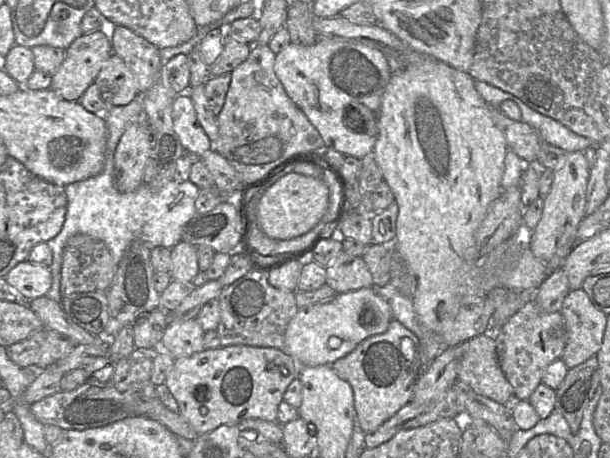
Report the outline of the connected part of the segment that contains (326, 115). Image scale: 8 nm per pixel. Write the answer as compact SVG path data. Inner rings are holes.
M319 37L319 40L310 46L290 42L276 55L274 71L288 96L318 130L326 147L361 160L371 156L379 135L381 98L392 75L386 57L379 49L361 42L334 37ZM355 106L365 106L375 113L374 119L366 122L362 130L355 130L355 124L351 125L349 118L347 119L348 110Z

